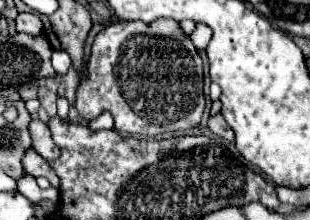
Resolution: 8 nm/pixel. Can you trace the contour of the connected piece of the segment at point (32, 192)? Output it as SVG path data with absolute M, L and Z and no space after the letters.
M24 174L20 180L16 180L16 184L18 184L18 192L24 194L24 196L26 196L28 200L32 200L34 204L40 202L40 200L54 200L54 202L56 202L58 196L60 196L58 188L40 190L38 184L36 184L36 180L34 180L30 174Z

